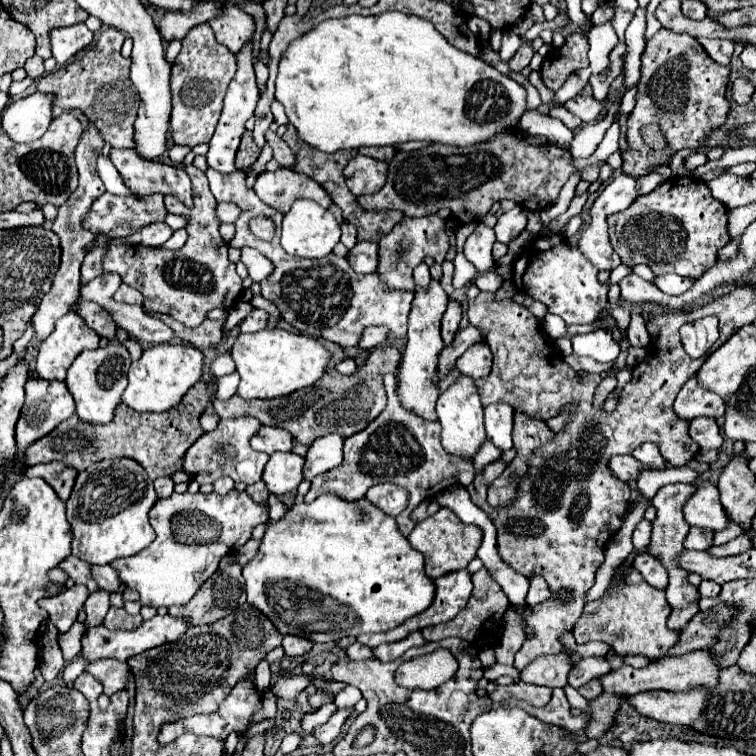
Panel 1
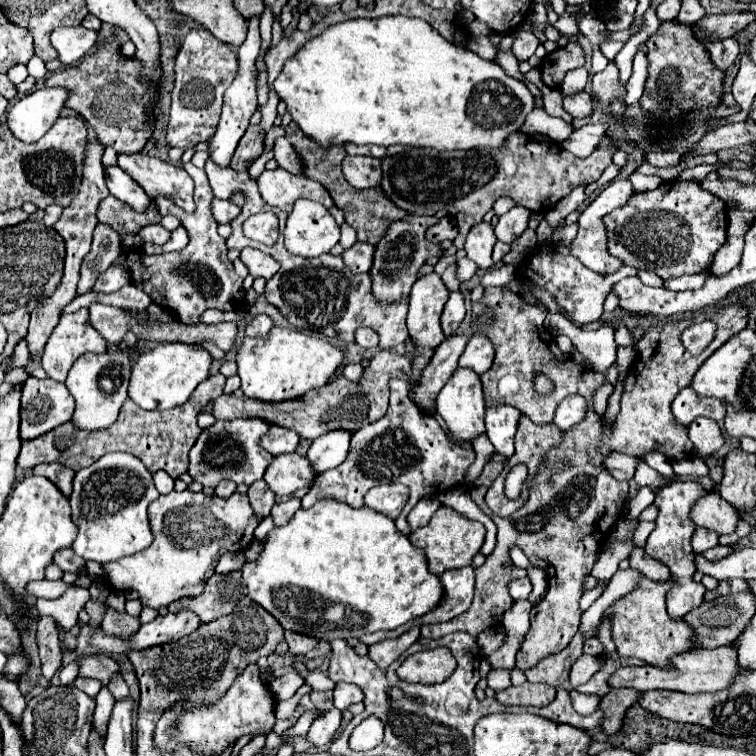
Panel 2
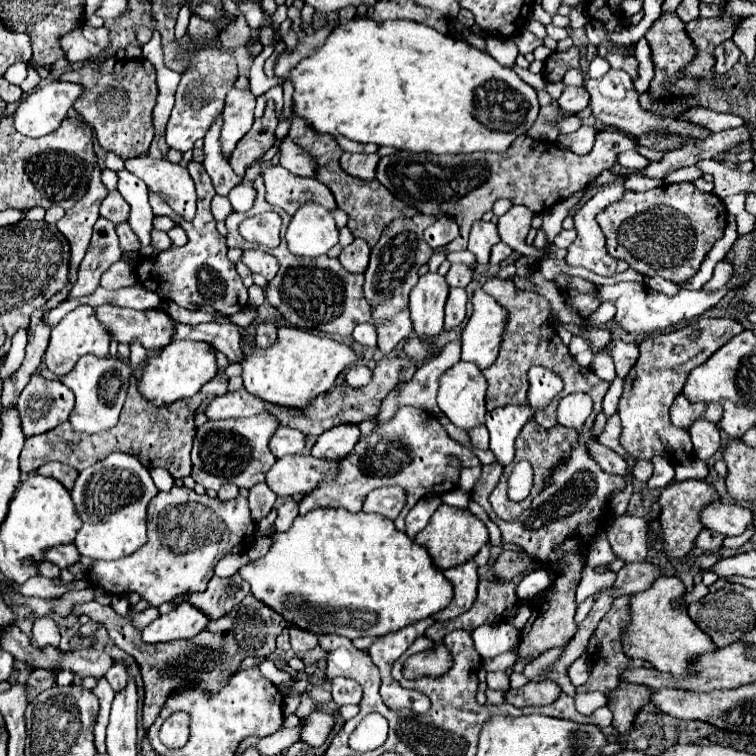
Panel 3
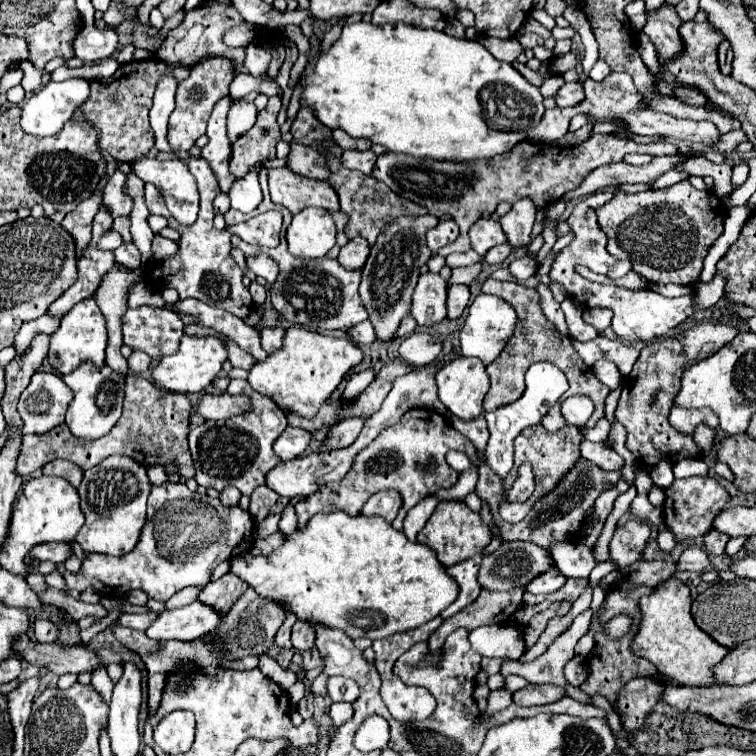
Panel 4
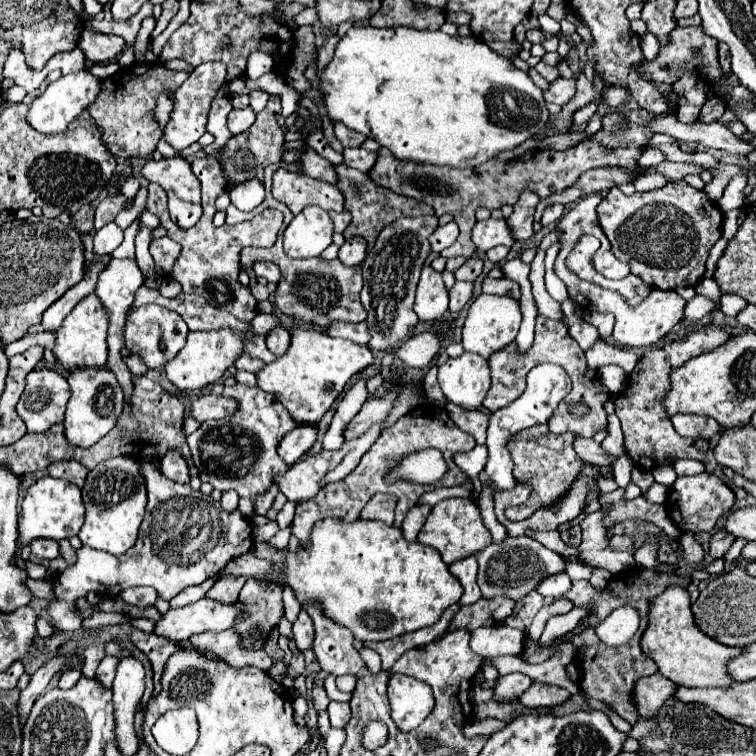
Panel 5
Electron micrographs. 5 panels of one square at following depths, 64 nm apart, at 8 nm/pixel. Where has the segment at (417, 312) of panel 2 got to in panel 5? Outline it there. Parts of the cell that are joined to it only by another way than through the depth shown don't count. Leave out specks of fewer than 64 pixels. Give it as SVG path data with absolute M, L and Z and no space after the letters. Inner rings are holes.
M424 264L416 290L414 312L420 320L436 320L448 310L448 290L442 280L442 272L436 272L430 264Z

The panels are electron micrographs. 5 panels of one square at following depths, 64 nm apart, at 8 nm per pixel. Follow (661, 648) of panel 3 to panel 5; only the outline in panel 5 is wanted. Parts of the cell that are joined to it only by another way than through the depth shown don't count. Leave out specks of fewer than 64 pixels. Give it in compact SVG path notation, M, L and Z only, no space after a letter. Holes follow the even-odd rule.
M668 586L666 592L652 600L650 624L642 638L642 650L656 662L664 676L686 688L730 688L734 682L728 676L728 660L742 652L742 648L724 646L696 628L690 610L690 596L680 586Z

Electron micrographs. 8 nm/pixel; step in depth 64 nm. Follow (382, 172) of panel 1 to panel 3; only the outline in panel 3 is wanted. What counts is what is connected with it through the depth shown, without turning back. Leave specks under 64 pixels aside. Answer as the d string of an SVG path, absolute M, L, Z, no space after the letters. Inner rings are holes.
M344 152L342 158L340 158L340 166L356 178L374 180L374 170L376 170L378 160L380 160L378 154L350 154L350 152Z

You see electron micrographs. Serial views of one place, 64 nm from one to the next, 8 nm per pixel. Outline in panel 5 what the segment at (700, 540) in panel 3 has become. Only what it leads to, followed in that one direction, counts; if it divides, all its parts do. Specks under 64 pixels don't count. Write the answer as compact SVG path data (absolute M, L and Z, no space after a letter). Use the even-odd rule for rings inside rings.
M726 530L716 532L716 534L712 536L712 540L710 540L710 550L708 550L710 558L712 558L712 560L724 558L724 554L726 554L728 548L734 544L734 540L736 540L736 538L734 538L730 532L726 532Z

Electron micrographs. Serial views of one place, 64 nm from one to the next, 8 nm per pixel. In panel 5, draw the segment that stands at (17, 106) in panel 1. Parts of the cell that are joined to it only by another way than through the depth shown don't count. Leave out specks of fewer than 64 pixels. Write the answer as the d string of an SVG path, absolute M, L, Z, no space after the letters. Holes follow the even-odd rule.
M86 68L58 78L56 82L48 84L46 90L44 90L44 94L40 94L40 96L32 102L30 112L28 112L28 122L30 122L30 126L36 128L38 132L44 132L44 134L64 132L66 126L68 126L72 120L76 120L76 118L82 114L82 110L88 108L88 104L96 102L96 98L100 96L100 88L102 88L102 78L90 74Z

